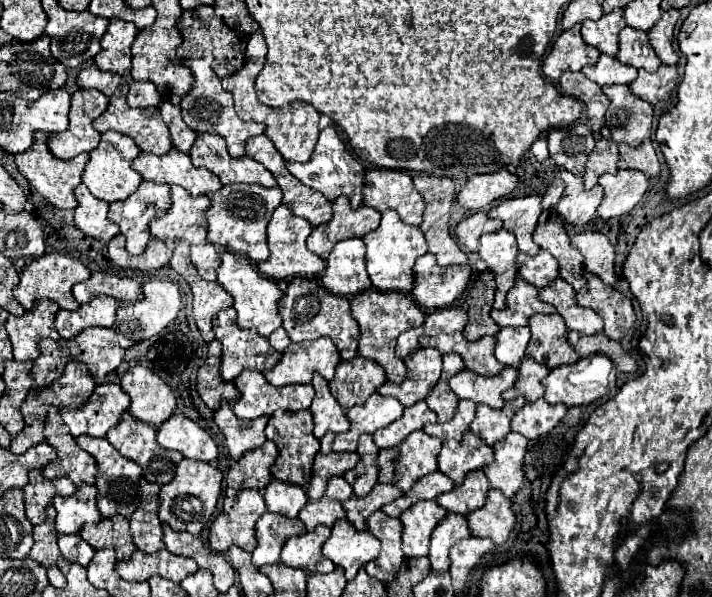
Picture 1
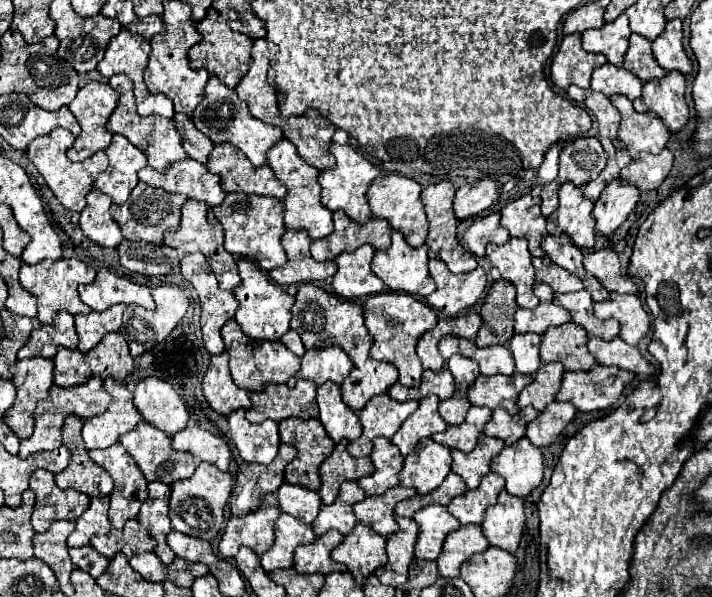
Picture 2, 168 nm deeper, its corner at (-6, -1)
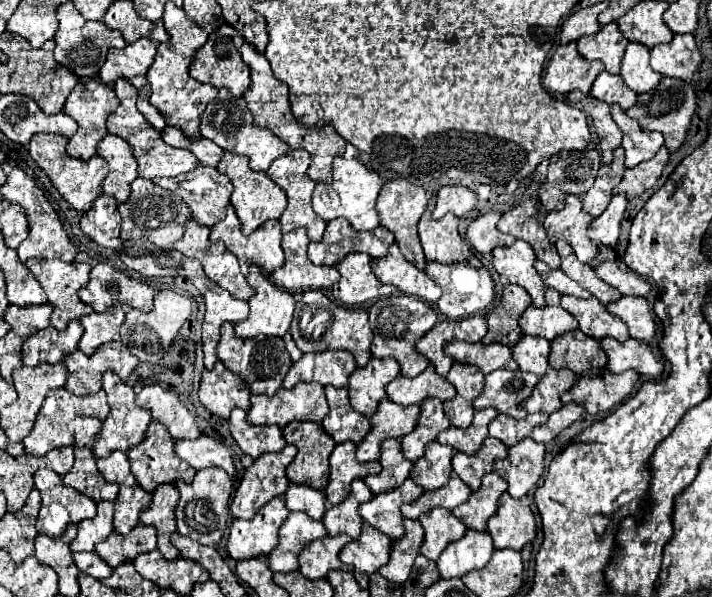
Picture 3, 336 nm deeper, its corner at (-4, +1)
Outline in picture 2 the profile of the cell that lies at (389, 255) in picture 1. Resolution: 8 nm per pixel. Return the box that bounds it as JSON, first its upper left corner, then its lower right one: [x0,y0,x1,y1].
[372,231,436,297]

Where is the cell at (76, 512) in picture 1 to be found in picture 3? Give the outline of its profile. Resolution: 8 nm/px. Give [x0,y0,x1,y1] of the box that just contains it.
[72,501,114,551]

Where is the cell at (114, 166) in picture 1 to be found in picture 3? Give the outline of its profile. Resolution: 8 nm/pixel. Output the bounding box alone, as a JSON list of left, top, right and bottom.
[98,135,138,203]

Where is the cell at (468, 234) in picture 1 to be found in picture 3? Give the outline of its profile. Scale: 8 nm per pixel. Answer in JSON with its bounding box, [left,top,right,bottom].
[466,213,512,255]

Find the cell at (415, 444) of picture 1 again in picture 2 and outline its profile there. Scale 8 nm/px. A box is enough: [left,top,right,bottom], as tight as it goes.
[400,439,450,495]

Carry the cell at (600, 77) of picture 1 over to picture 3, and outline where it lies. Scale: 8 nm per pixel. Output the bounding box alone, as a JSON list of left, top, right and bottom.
[590,71,638,109]

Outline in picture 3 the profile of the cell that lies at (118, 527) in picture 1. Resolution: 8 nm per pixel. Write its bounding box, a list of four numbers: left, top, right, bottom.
[96,525,156,567]

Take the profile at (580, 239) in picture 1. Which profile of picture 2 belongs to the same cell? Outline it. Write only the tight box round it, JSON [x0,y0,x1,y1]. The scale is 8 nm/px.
[584,249,638,293]

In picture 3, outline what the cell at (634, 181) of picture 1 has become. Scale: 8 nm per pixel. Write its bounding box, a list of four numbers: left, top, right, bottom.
[590,193,628,247]

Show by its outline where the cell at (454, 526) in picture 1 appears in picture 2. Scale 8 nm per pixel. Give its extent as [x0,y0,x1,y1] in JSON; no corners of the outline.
[438,525,490,577]

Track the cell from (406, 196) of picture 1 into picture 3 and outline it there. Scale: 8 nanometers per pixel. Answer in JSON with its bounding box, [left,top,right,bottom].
[376,179,426,269]

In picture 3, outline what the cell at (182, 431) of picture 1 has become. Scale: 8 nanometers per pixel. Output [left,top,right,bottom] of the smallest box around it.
[176,435,236,475]

